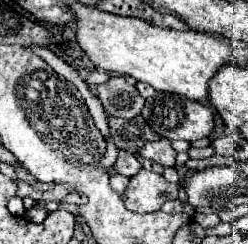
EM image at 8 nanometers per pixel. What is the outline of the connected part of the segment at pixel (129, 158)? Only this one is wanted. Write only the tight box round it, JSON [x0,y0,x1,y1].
[114,152,142,176]

